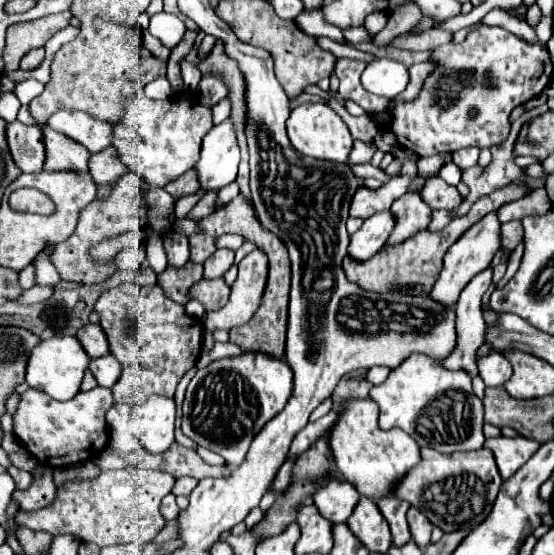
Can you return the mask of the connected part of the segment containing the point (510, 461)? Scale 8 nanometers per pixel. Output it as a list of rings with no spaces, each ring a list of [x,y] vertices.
[[[520,435],[514,439],[496,437],[496,439],[486,439],[484,447],[494,453],[502,479],[508,479],[538,451],[538,441]]]

